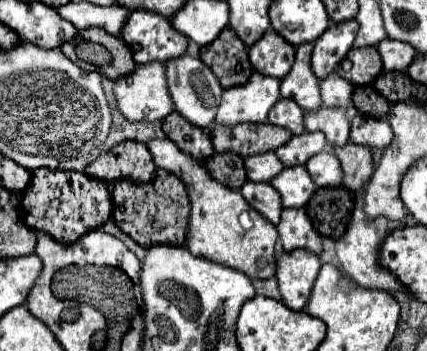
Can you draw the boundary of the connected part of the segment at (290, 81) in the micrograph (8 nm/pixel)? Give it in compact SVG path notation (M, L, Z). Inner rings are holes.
M313 43L299 45L291 71L281 79L281 97L295 99L305 111L317 111L321 107L319 79L311 69L311 51Z

